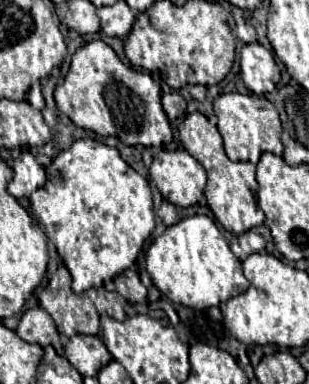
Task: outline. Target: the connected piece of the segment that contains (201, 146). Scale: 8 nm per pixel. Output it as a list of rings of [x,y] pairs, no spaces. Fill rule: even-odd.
[[[188,113],[188,117],[184,119],[184,123],[180,125],[180,141],[184,145],[184,149],[204,167],[206,175],[208,175],[208,183],[204,189],[204,195],[207,205],[212,209],[214,217],[220,221],[220,225],[230,231],[230,233],[244,233],[250,231],[252,227],[258,227],[264,223],[264,213],[258,207],[256,201],[256,191],[258,191],[258,183],[256,183],[256,167],[252,163],[232,163],[226,153],[224,153],[224,145],[222,145],[222,137],[216,129],[216,125],[212,125],[202,113]]]

